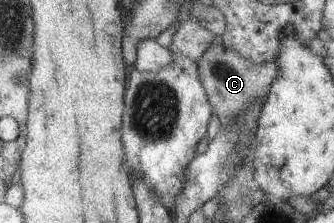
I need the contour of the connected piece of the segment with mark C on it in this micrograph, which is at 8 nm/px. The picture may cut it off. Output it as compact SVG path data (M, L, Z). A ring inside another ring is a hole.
M210 43L196 61L199 81L205 91L207 101L211 105L211 113L214 111L219 129L227 127L233 117L241 111L241 107L253 107L255 103L260 105L267 95L269 85L277 75L275 62L263 61L263 63L251 63L249 59L241 57L233 49L225 47L223 43Z

